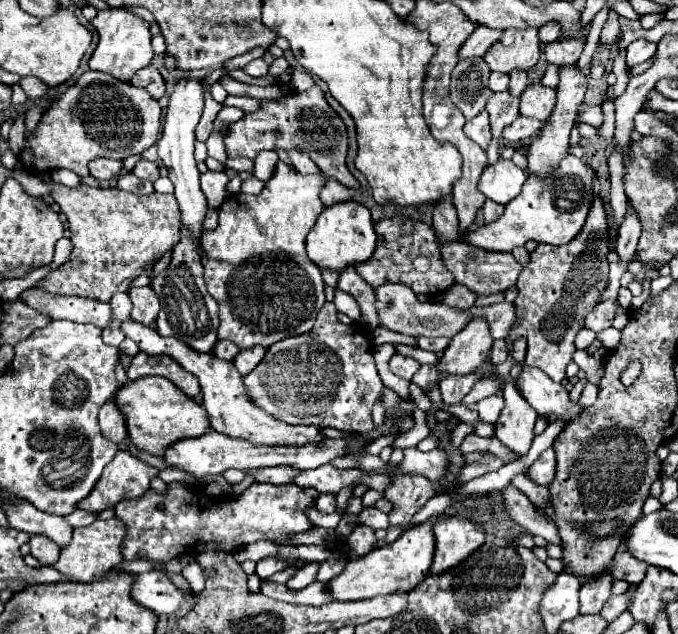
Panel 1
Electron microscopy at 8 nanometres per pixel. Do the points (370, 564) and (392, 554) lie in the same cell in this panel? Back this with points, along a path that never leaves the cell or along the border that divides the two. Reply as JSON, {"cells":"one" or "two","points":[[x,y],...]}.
{"cells":"one","points":[[381,555]]}

